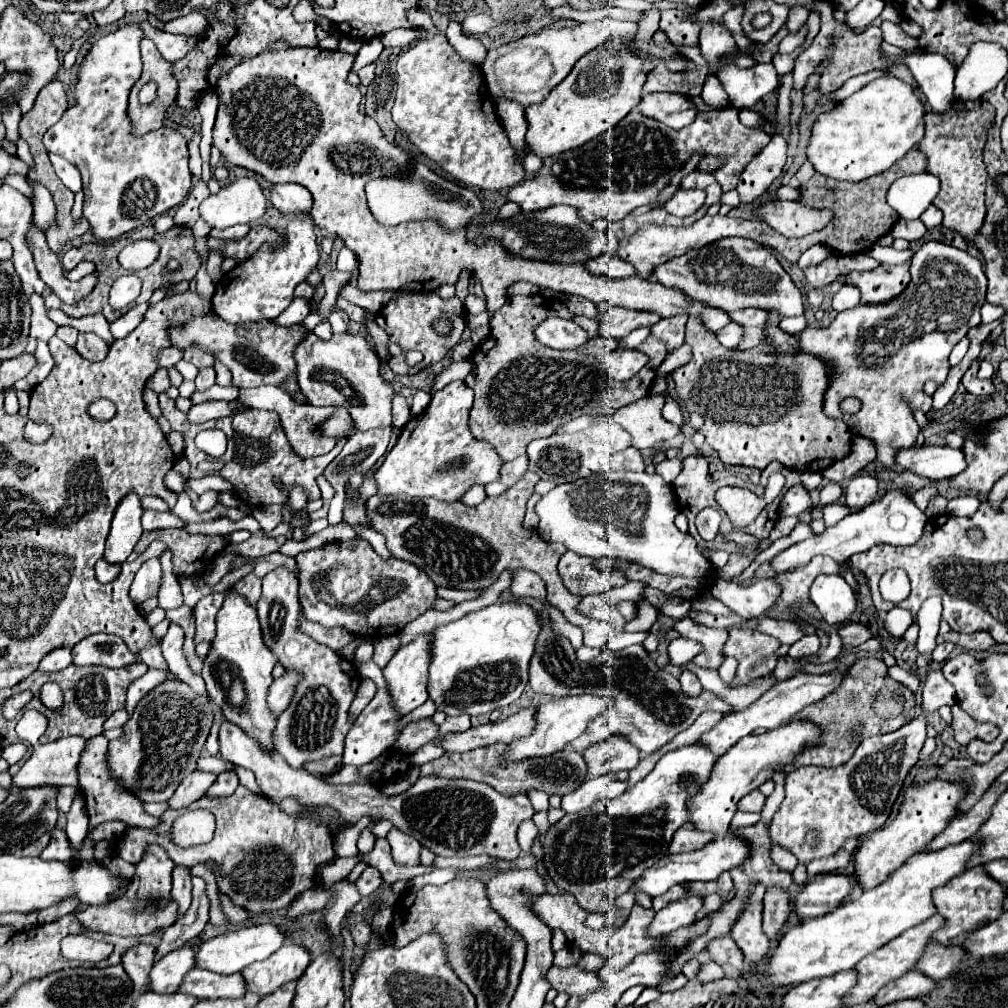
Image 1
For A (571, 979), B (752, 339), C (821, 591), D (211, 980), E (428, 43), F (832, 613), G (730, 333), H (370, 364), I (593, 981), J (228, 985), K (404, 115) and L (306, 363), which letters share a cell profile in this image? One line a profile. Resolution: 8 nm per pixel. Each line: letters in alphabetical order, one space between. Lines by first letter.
A I
B
C F
D J
E K
G
H L

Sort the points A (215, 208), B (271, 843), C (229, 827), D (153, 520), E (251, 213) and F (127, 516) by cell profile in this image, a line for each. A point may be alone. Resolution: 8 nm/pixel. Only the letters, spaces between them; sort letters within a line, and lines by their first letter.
A E
B C
D
F

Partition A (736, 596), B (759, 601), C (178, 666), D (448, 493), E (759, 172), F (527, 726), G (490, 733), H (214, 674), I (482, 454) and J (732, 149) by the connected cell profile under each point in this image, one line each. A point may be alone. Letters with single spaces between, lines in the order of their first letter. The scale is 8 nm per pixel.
A B
C
D I
E
F G
H
J

